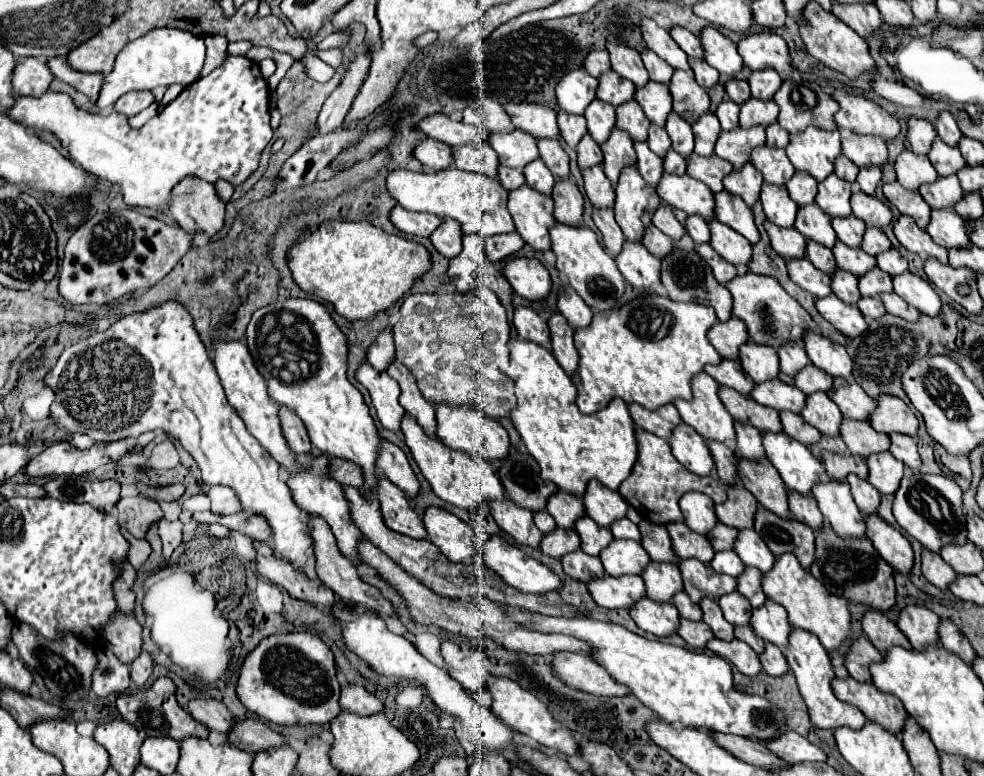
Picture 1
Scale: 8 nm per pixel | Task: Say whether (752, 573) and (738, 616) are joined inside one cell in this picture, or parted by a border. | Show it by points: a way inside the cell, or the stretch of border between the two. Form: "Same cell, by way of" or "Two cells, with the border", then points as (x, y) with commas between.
Two cells, with the border (737, 591), (739, 591), (743, 596), (745, 596), (747, 600), (749, 600), (751, 606), (754, 609)

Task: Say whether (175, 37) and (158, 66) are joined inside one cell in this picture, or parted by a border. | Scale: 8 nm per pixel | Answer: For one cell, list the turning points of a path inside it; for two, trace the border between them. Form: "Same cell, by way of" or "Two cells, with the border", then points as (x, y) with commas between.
Same cell, by way of (160, 52)

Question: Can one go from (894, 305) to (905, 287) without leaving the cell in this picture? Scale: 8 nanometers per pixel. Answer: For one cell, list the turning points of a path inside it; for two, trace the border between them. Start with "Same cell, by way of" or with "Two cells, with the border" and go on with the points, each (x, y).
Two cells, with the border (894, 292), (905, 300), (907, 304), (914, 306), (919, 312), (922, 312), (922, 315)

